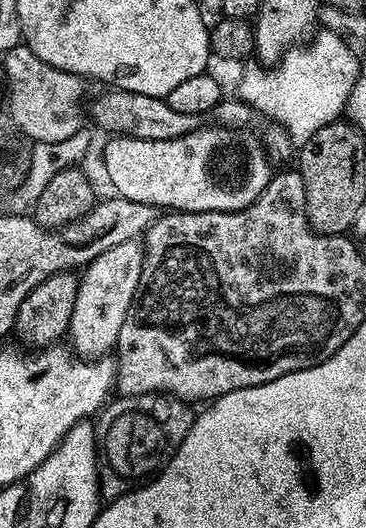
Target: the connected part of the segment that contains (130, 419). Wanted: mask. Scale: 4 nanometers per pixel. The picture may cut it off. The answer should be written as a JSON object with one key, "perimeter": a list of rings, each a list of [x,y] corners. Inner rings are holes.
{"perimeter":[[[148,392],[142,396],[118,395],[100,409],[105,433],[99,436],[103,464],[121,480],[141,482],[161,471],[177,452],[195,419],[190,405],[178,396]]]}

